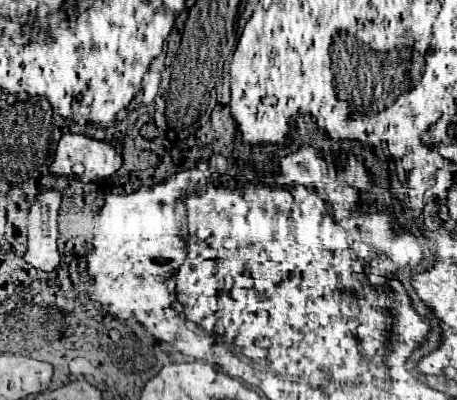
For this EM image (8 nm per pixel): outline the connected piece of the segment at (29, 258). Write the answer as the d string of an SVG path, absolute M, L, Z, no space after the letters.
M49 189L37 197L37 203L29 211L29 243L23 261L41 271L55 271L61 261L57 251L59 205L61 195Z

